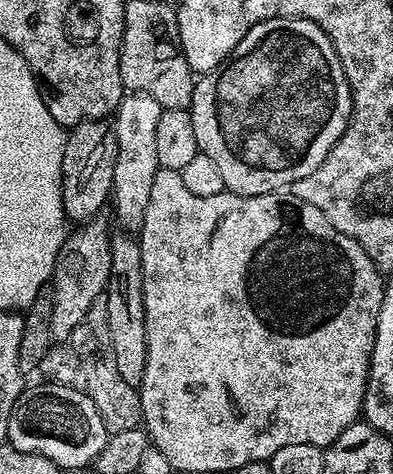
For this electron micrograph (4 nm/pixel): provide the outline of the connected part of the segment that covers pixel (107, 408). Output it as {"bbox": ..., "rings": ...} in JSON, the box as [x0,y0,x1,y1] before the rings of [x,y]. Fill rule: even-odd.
{"bbox":[39,306,141,435],"rings":[[[103,306],[93,307],[90,315],[70,333],[63,344],[64,351],[49,350],[48,356],[40,362],[39,370],[45,371],[49,380],[78,389],[86,397],[90,397],[109,435],[126,433],[126,429],[141,426],[140,393],[133,384],[122,381],[118,373],[118,361],[114,361],[110,329]]]}

